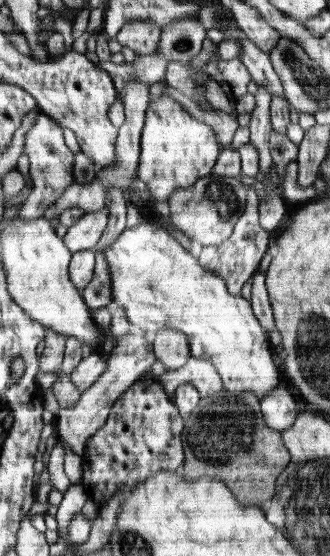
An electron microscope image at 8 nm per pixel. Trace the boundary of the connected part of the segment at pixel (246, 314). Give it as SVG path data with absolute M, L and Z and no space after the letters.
M158 222L152 223L138 223L132 228L125 228L118 239L108 247L104 249L106 254L106 260L110 264L111 269L111 287L114 306L122 306L126 312L126 316L132 327L140 328L146 335L152 337L162 331L162 329L174 329L174 331L181 331L186 335L188 341L189 353L192 358L205 360L206 362L212 363L216 367L216 371L219 372L220 378L223 381L223 389L226 391L232 391L232 393L240 393L240 391L252 391L261 400L264 395L272 393L278 385L287 384L283 374L280 372L278 367L274 364L272 359L272 344L269 342L269 335L267 335L264 328L258 322L258 319L254 316L251 304L246 301L240 295L232 295L227 291L226 285L221 277L213 275L208 269L204 269L200 265L198 258L194 257L186 250L175 238L172 236L165 227L161 226Z

